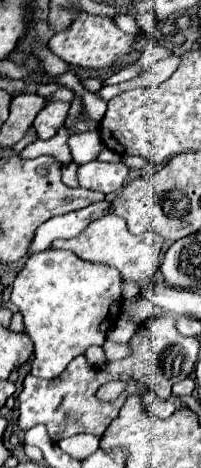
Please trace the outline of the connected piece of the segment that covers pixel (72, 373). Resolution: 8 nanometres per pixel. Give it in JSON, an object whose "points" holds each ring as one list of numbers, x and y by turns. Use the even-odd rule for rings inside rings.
{"points":[[85,354,71,360,69,366,63,370,63,374,53,380,41,380,27,374,23,382,23,392,19,394,19,428,27,430,35,424,45,424,49,430,49,436,55,442,81,432,103,436,107,426,117,418,125,398,129,396,129,394,123,394,121,400,115,400,115,402,97,400,95,398,97,388,109,380,115,380,115,376,109,372,103,372,101,368,91,366],[67,416,75,416,75,420,69,420]]}

